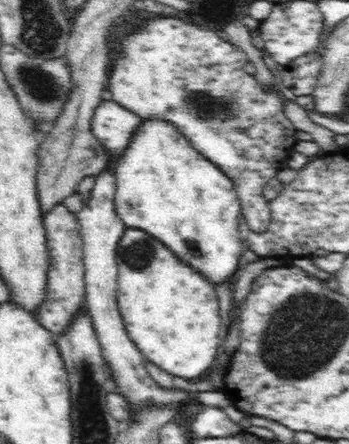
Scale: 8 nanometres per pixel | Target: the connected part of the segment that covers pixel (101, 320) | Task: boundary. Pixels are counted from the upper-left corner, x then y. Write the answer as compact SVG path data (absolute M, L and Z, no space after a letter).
M100 173L96 177L96 185L86 207L77 213L79 221L79 236L83 242L83 265L85 268L85 299L86 311L90 314L97 339L101 344L104 360L110 362L114 376L118 378L122 394L138 408L142 402L174 402L191 398L194 394L178 387L162 387L146 370L142 351L128 336L117 305L117 250L126 224L118 218L114 194L117 193L117 180L112 174Z

